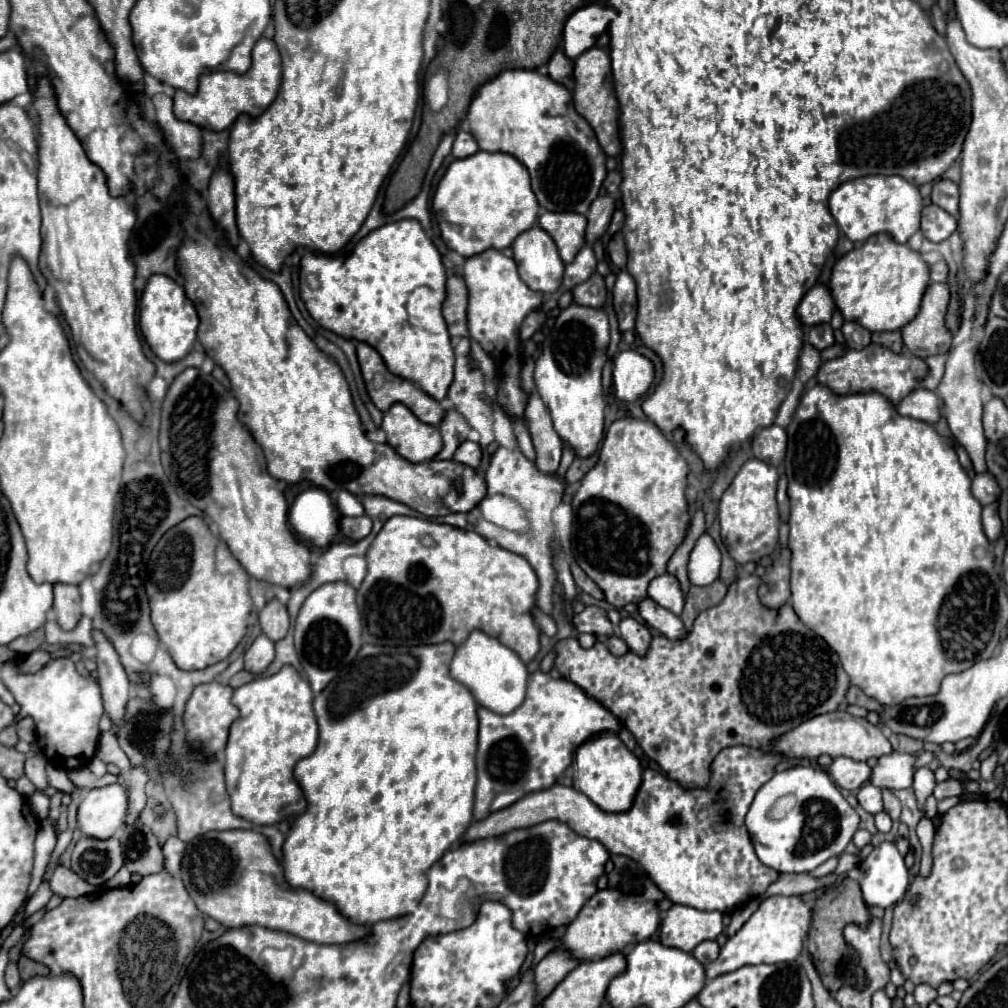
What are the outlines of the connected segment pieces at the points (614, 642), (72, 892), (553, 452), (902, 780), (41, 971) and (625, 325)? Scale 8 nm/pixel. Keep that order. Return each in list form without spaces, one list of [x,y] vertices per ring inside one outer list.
[[[609,637],[609,641],[607,641],[607,647],[609,647],[609,651],[613,653],[613,655],[617,655],[617,657],[621,657],[621,655],[625,655],[625,653],[629,653],[629,647],[625,645],[625,641],[621,639],[621,637]]]
[[[57,867],[53,877],[51,877],[51,891],[55,895],[59,895],[61,899],[67,899],[67,897],[81,897],[81,895],[87,895],[87,893],[93,893],[95,887],[85,883],[81,877],[77,877],[71,869],[67,867]]]
[[[527,359],[523,363],[521,371],[521,387],[529,393],[529,403],[525,409],[525,419],[529,425],[529,433],[535,445],[535,465],[541,473],[545,475],[555,475],[561,463],[561,451],[563,451],[563,441],[553,429],[551,417],[547,407],[543,405],[541,397],[535,391],[533,383],[533,361]]]
[[[893,751],[891,755],[879,757],[869,781],[881,789],[907,789],[913,785],[913,763],[915,755]]]
[[[21,957],[21,959],[17,961],[17,965],[19,965],[19,973],[21,973],[21,981],[23,981],[23,983],[29,981],[31,977],[37,977],[37,975],[43,975],[43,977],[49,975],[49,969],[47,969],[45,965],[35,963],[35,961],[27,959],[27,957]]]
[[[621,271],[617,275],[617,283],[613,287],[613,303],[615,303],[615,313],[619,319],[619,329],[621,331],[635,329],[635,319],[637,319],[635,281],[627,271]]]

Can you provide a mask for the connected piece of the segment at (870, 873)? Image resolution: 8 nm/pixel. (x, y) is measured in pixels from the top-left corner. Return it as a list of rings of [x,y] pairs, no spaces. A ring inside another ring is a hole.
[[[879,843],[859,865],[859,885],[867,905],[891,907],[907,891],[909,869],[895,843]]]

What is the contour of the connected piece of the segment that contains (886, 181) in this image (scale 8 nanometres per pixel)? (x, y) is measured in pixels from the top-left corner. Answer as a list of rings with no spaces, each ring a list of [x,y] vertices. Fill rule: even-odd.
[[[867,175],[845,181],[829,197],[829,211],[835,217],[839,229],[853,241],[863,243],[871,235],[887,233],[897,243],[907,243],[907,239],[919,231],[919,217],[923,209],[923,199],[919,189],[899,175]]]

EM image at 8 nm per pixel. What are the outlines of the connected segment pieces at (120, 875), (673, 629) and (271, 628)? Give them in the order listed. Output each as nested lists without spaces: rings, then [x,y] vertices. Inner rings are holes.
[[[121,867],[119,871],[117,871],[117,875],[113,877],[113,879],[109,879],[109,883],[105,883],[105,887],[109,887],[109,889],[119,889],[119,887],[127,887],[131,883],[131,873],[125,869],[125,867]]]
[[[645,599],[639,603],[639,615],[647,621],[647,625],[657,629],[661,635],[665,635],[671,641],[685,639],[685,635],[687,635],[683,621],[679,617],[675,617],[671,611],[657,605],[653,599]]]
[[[277,599],[269,601],[263,611],[259,613],[259,623],[263,633],[271,639],[271,641],[281,641],[287,631],[289,631],[289,615],[287,615],[287,607],[283,603],[279,603]]]

